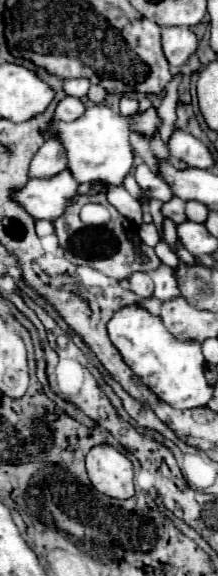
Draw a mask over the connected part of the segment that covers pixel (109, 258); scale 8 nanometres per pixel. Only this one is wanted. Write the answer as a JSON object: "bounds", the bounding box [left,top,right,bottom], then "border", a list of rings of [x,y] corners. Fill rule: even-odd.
{"bounds":[53,192,161,280],"border":[[[99,192],[95,196],[77,196],[77,198],[73,198],[71,204],[65,208],[65,212],[59,218],[53,220],[53,226],[55,226],[55,234],[57,234],[57,240],[59,240],[59,246],[65,248],[67,252],[71,252],[77,258],[77,264],[85,264],[89,268],[95,268],[101,274],[111,276],[115,280],[125,280],[125,278],[131,276],[131,272],[151,272],[151,270],[157,270],[159,264],[161,264],[161,260],[155,256],[155,252],[149,246],[145,246],[145,244],[141,244],[141,250],[149,258],[149,262],[147,264],[137,264],[137,260],[135,260],[135,250],[137,248],[131,244],[131,234],[133,234],[131,220],[121,216],[117,212],[117,208],[113,208],[107,202],[103,192]],[[87,202],[103,204],[111,212],[111,220],[107,224],[103,224],[103,226],[87,226],[87,224],[83,224],[81,218],[79,218],[79,210]]]}

